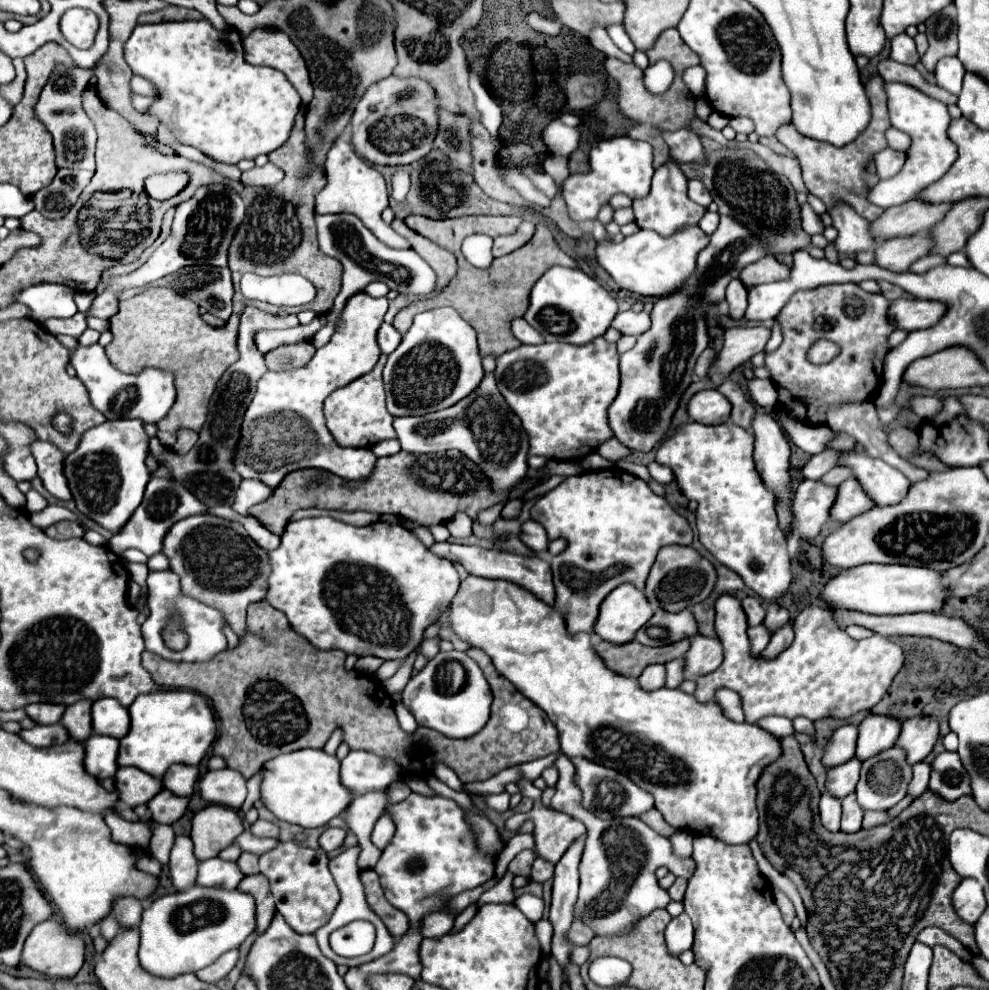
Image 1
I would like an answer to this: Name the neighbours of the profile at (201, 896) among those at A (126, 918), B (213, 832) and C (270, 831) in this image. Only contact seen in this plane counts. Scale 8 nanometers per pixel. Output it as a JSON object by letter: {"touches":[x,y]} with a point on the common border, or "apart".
{"A":{"touches":[141,916]},"B":"apart","C":"apart"}

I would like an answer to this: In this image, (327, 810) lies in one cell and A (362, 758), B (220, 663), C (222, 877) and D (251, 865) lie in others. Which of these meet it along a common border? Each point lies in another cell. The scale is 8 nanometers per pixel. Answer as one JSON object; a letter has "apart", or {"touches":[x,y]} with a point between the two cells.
{"A":{"touches":[341,782]},"B":{"touches":[288,752]},"C":"apart","D":"apart"}

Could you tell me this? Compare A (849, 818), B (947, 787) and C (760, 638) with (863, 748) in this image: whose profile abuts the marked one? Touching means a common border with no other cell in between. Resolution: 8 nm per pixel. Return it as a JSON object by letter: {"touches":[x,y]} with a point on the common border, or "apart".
{"A":"apart","B":"apart","C":"apart"}

